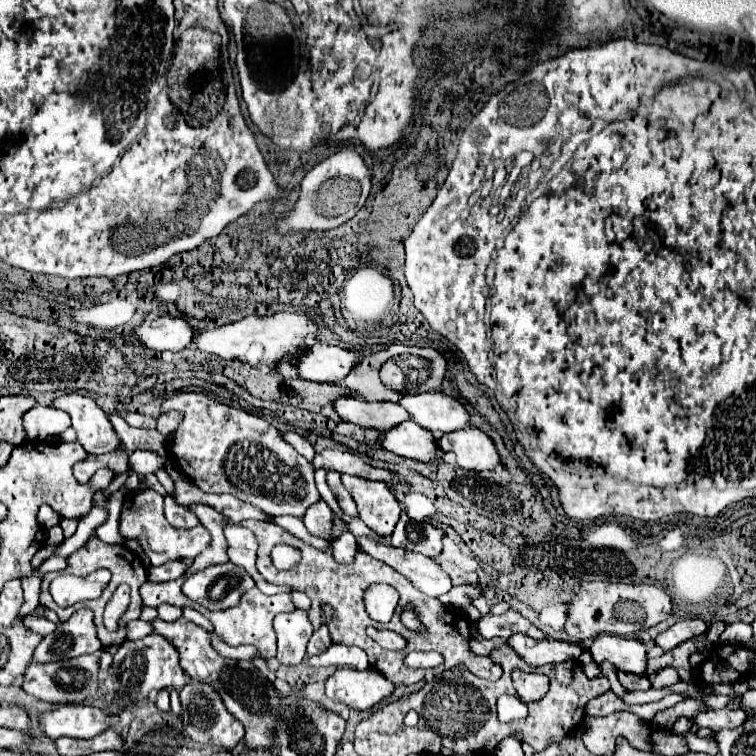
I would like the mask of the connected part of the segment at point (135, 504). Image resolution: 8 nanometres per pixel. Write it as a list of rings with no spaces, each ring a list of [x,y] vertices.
[[[135,490],[125,494],[119,516],[119,532],[123,538],[139,538],[153,566],[161,566],[169,560],[183,560],[185,564],[191,564],[199,556],[199,552],[203,552],[203,548],[211,544],[211,534],[201,524],[191,530],[173,528],[163,516],[163,496],[153,490]]]

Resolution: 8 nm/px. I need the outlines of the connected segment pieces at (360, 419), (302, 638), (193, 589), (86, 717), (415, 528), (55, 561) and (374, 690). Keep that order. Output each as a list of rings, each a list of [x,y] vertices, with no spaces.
[[[337,398],[333,402],[337,416],[343,422],[357,424],[361,428],[387,430],[403,420],[409,420],[409,414],[391,402],[367,402],[363,398]]]
[[[293,610],[275,616],[277,634],[277,660],[281,664],[301,664],[305,658],[307,642],[313,634],[311,622],[303,610]]]
[[[227,562],[191,574],[183,582],[183,594],[207,610],[225,610],[235,606],[241,594],[253,586],[255,582],[243,568]]]
[[[61,704],[53,710],[39,714],[39,730],[51,740],[57,740],[59,736],[93,738],[117,722],[117,714],[111,716],[101,708],[85,704]]]
[[[401,514],[391,536],[391,544],[403,550],[421,552],[435,560],[443,550],[443,530],[431,526],[429,522],[415,522],[407,514]]]
[[[47,558],[39,570],[43,570],[43,574],[47,572],[55,572],[55,570],[65,570],[67,566],[67,558]]]
[[[341,668],[325,682],[325,696],[349,708],[367,710],[393,692],[393,684],[377,670]]]

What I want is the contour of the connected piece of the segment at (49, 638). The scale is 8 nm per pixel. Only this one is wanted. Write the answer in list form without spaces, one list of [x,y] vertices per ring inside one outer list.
[[[81,608],[67,622],[57,624],[57,628],[43,638],[35,650],[33,660],[59,662],[81,654],[93,654],[101,648],[103,644],[97,638],[93,614],[89,608]]]

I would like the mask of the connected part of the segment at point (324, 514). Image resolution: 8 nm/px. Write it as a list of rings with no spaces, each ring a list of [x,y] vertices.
[[[319,500],[319,504],[313,504],[311,508],[307,508],[305,516],[303,516],[303,522],[305,522],[305,528],[313,534],[313,536],[319,536],[319,538],[325,538],[329,540],[331,536],[331,508],[327,506],[325,500]]]

